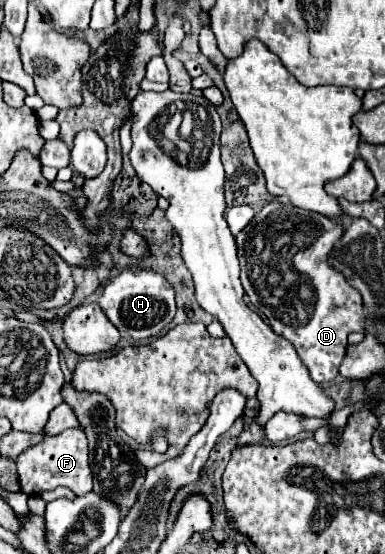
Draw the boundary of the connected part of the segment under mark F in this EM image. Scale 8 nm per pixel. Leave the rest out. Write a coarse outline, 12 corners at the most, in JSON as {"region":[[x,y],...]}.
{"region":[[69,428],[17,460],[21,492],[91,492],[87,436]]}

